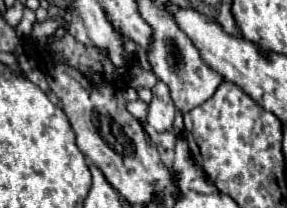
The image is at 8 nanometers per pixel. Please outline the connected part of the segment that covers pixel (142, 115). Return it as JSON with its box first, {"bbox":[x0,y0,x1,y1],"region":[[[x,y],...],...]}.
{"bbox":[126,100,148,122],"region":[[[141,100],[129,102],[126,105],[127,110],[141,122],[145,122],[148,114],[148,104]]]}

